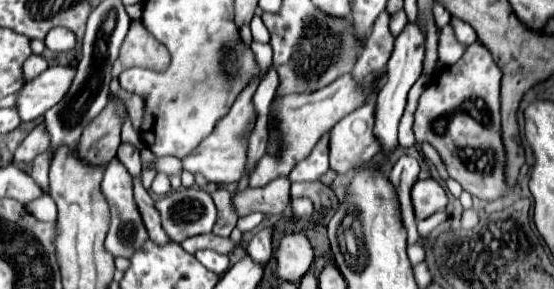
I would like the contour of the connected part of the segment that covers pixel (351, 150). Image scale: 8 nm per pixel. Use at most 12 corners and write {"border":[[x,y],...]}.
{"border":[[374,97],[330,129],[342,175],[380,153]]}

